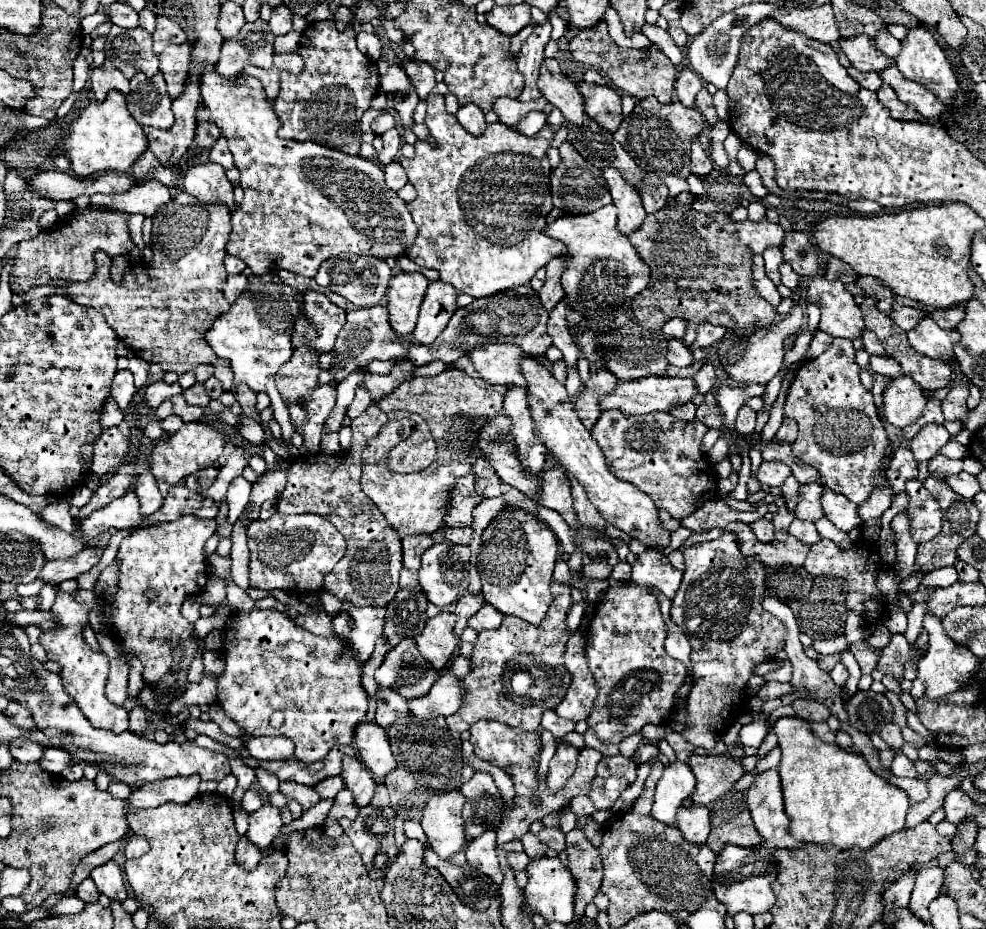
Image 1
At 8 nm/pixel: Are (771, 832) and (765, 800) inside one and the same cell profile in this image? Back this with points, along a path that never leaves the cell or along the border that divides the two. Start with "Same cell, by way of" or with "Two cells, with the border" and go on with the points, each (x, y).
Same cell, by way of (765, 817)

